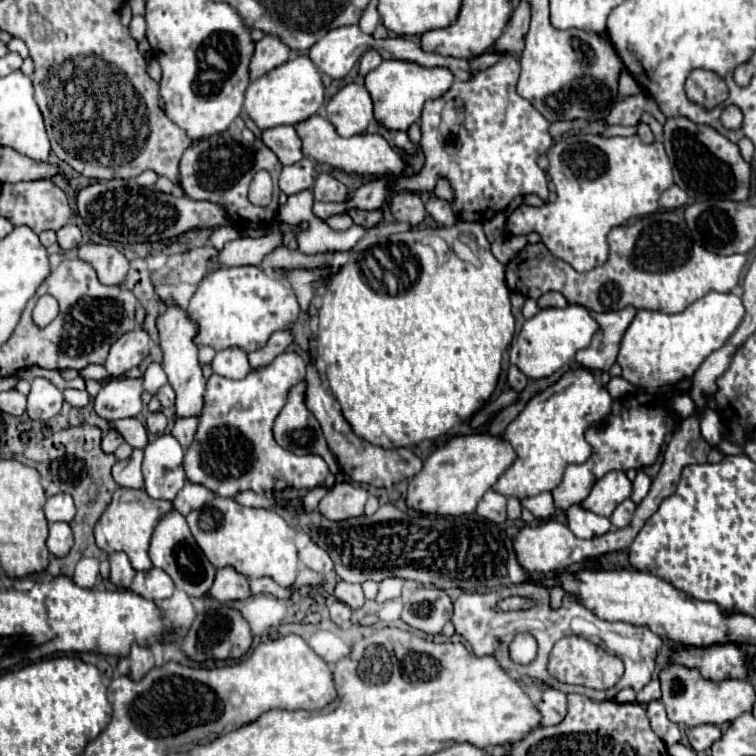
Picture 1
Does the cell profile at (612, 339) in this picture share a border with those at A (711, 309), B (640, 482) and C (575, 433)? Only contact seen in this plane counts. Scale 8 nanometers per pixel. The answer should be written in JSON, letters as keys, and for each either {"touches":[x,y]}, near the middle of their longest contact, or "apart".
{"A":{"touches":[623,335]},"B":"apart","C":{"touches":[585,367]}}

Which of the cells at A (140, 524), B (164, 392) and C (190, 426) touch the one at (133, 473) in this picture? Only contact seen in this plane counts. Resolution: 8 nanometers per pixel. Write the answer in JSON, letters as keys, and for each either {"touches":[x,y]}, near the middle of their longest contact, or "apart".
{"A":{"touches":[130,487]},"B":"apart","C":"apart"}

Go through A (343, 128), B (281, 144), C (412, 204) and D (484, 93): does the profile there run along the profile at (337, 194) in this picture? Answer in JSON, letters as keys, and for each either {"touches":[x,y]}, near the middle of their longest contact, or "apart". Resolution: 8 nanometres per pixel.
{"A":"apart","B":"apart","C":"apart","D":{"touches":[333,202]}}

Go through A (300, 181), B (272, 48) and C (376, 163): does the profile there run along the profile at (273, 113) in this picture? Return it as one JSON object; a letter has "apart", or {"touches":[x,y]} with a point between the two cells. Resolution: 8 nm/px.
{"A":"apart","B":{"touches":[271,69]},"C":{"touches":[306,118]}}

